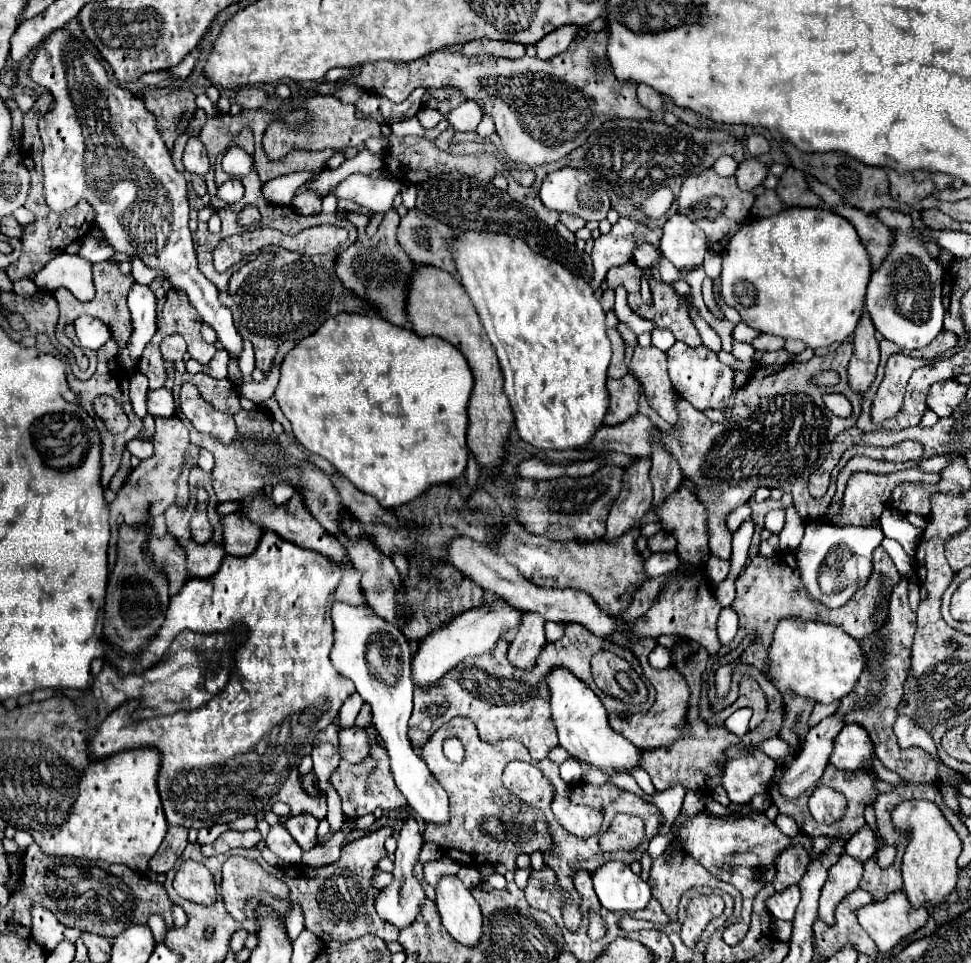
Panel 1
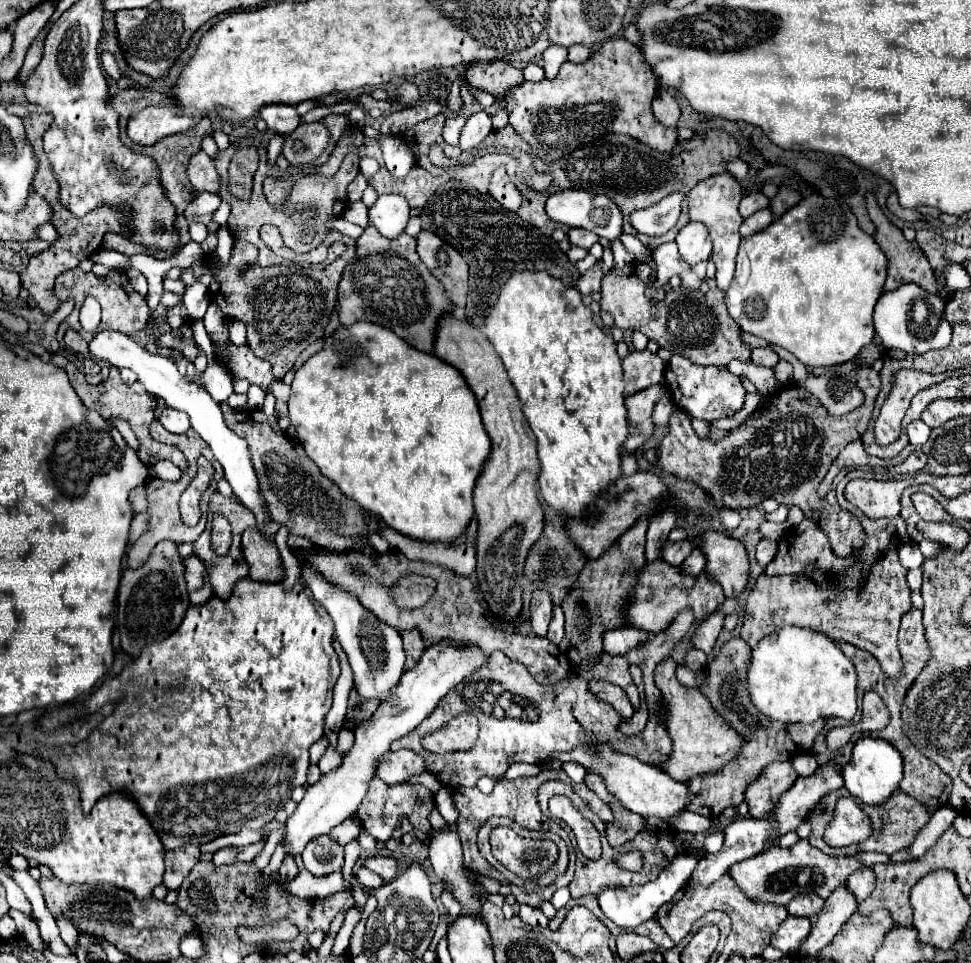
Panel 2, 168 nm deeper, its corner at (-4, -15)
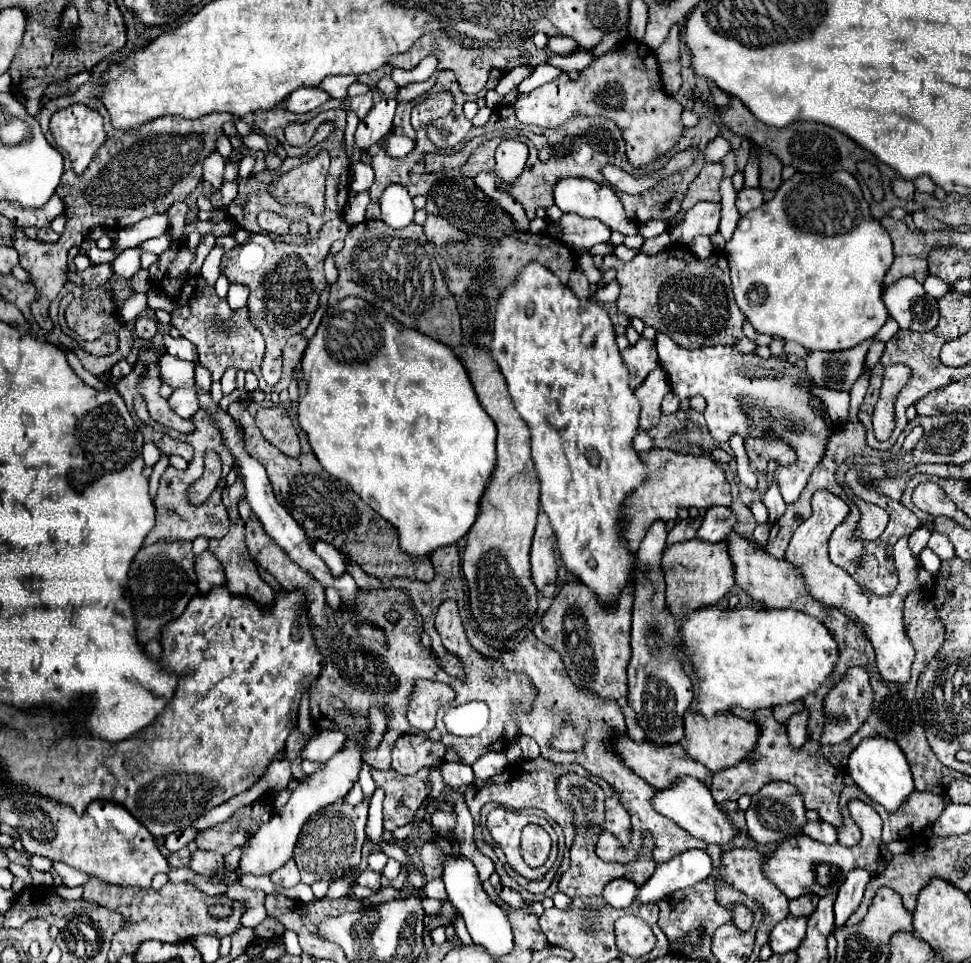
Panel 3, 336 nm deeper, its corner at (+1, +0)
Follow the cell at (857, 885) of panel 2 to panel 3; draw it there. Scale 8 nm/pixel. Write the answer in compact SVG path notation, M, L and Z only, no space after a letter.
M854 869L852 873L848 873L844 885L838 891L836 903L834 903L836 927L842 927L846 923L846 919L858 909L858 905L862 903L862 893L864 893L868 881L870 881L868 873L860 873L860 869Z

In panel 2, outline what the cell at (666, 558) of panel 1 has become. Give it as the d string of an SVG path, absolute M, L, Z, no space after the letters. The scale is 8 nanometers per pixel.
M693 550L689 554L689 558L679 568L681 568L681 572L685 576L699 576L703 572L703 568L705 568L705 556L701 554L701 550Z

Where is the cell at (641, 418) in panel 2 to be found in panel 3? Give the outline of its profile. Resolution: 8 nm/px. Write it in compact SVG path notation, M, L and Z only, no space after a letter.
M656 367L646 381L634 391L636 397L642 403L642 413L640 413L640 429L648 431L660 421L660 403L664 395L670 391L668 375L664 373L662 367Z

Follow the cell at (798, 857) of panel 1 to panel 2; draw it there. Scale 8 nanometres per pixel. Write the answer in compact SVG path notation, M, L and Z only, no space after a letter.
M805 892L805 894L799 894L795 896L789 904L787 904L787 910L791 916L807 916L807 918L813 918L821 908L823 908L823 898L819 898L815 892Z

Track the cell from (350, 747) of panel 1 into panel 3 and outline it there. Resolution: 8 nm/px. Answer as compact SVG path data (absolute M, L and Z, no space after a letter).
M402 735L392 749L392 769L412 775L422 767L434 767L444 761L446 745L420 735Z

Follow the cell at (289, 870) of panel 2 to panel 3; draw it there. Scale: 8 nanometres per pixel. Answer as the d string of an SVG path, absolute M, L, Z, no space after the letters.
M288 861L288 863L282 865L280 869L276 869L276 873L272 873L270 879L272 879L274 885L294 887L294 885L300 881L300 873L298 873L298 869L296 869L296 863L294 863L294 861Z

